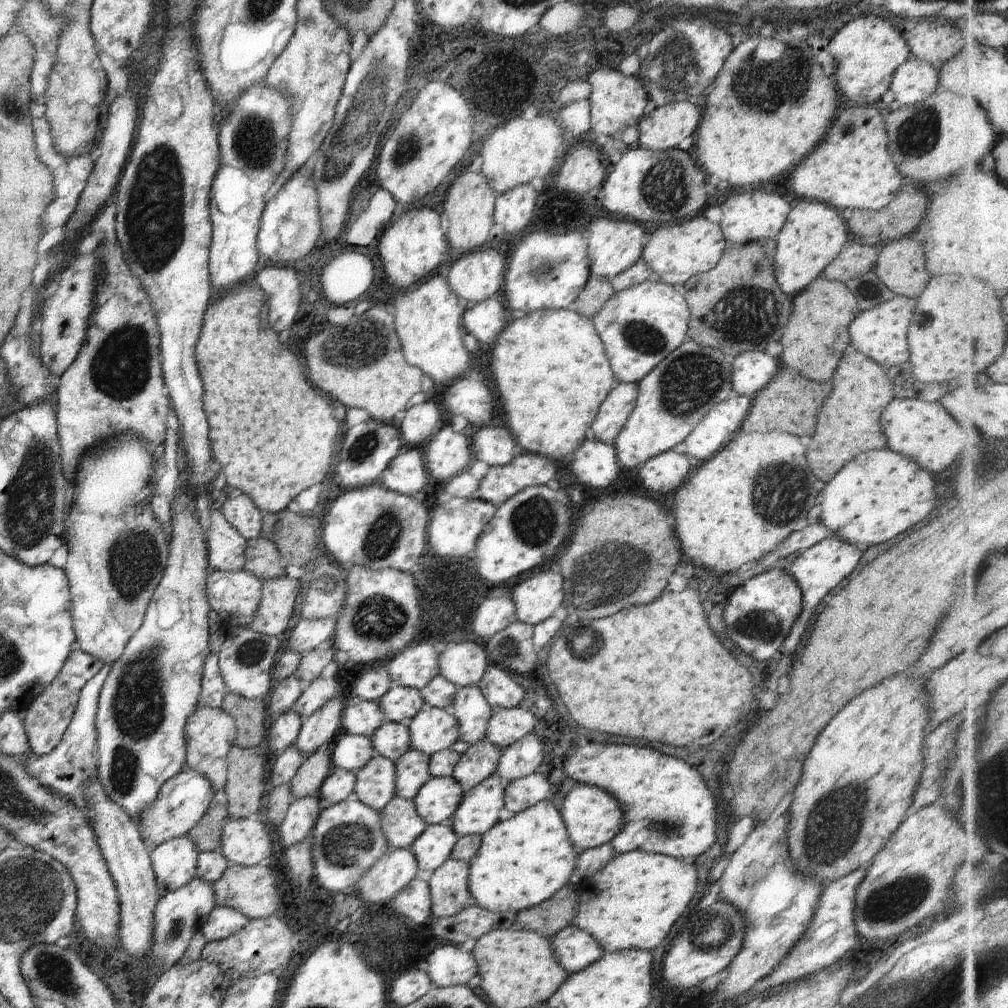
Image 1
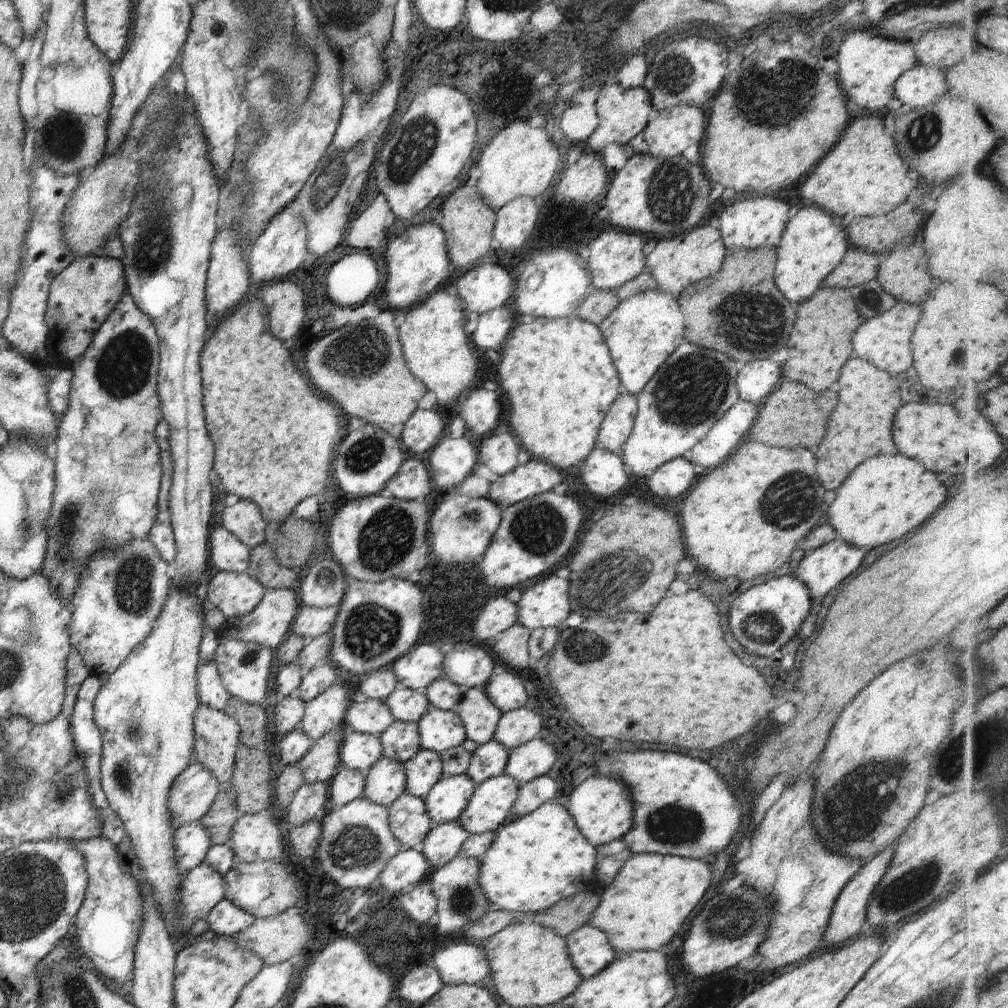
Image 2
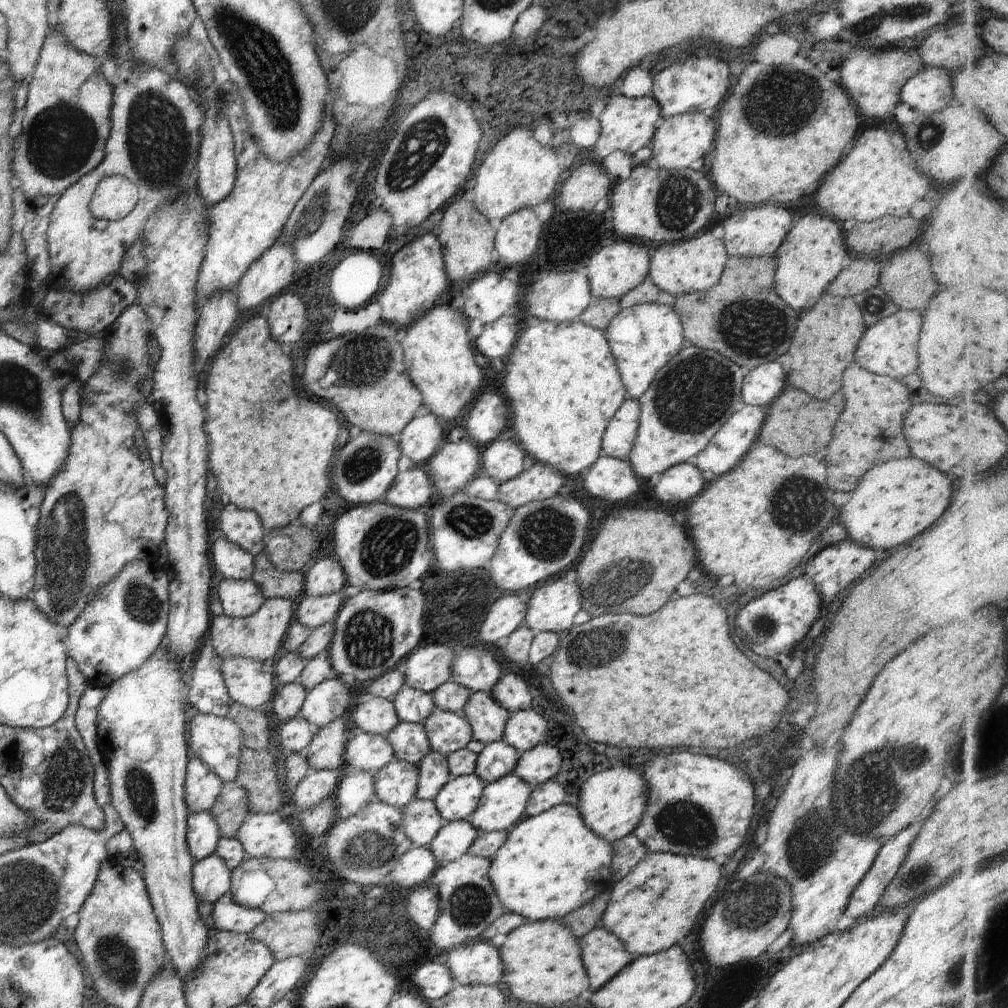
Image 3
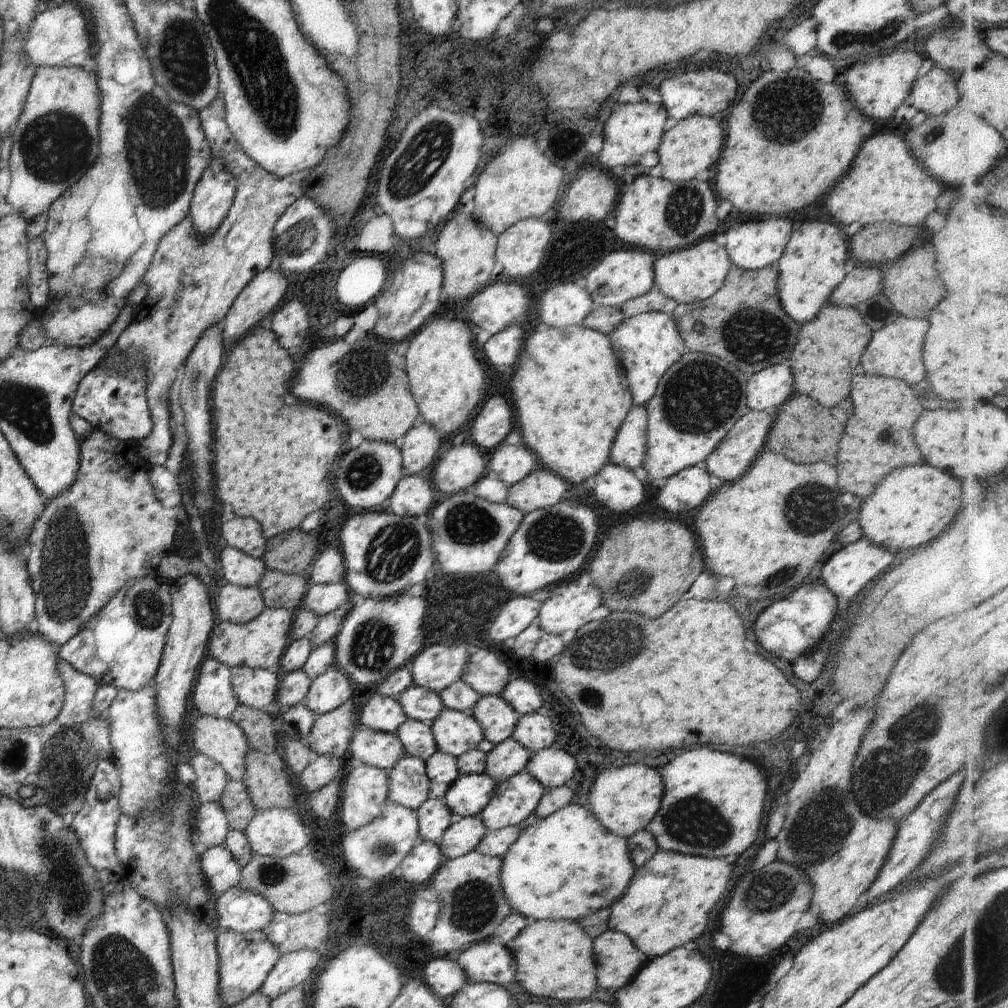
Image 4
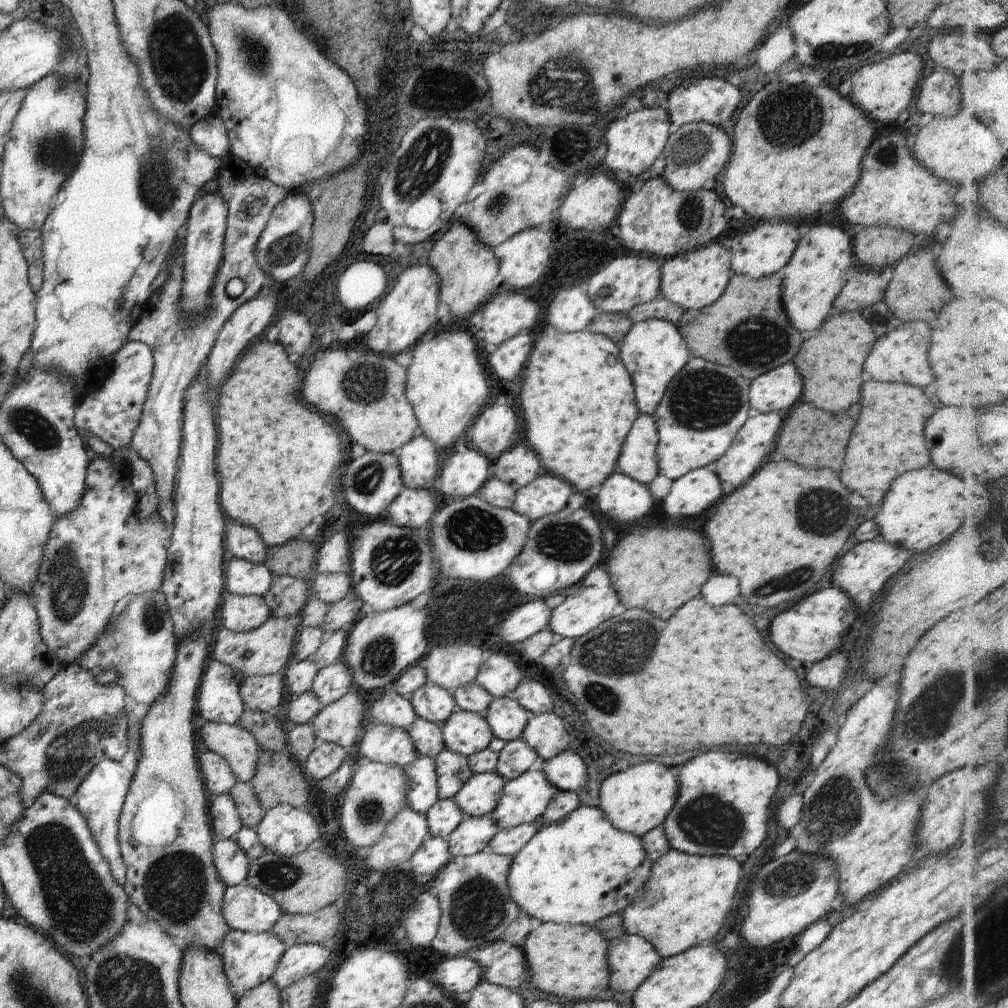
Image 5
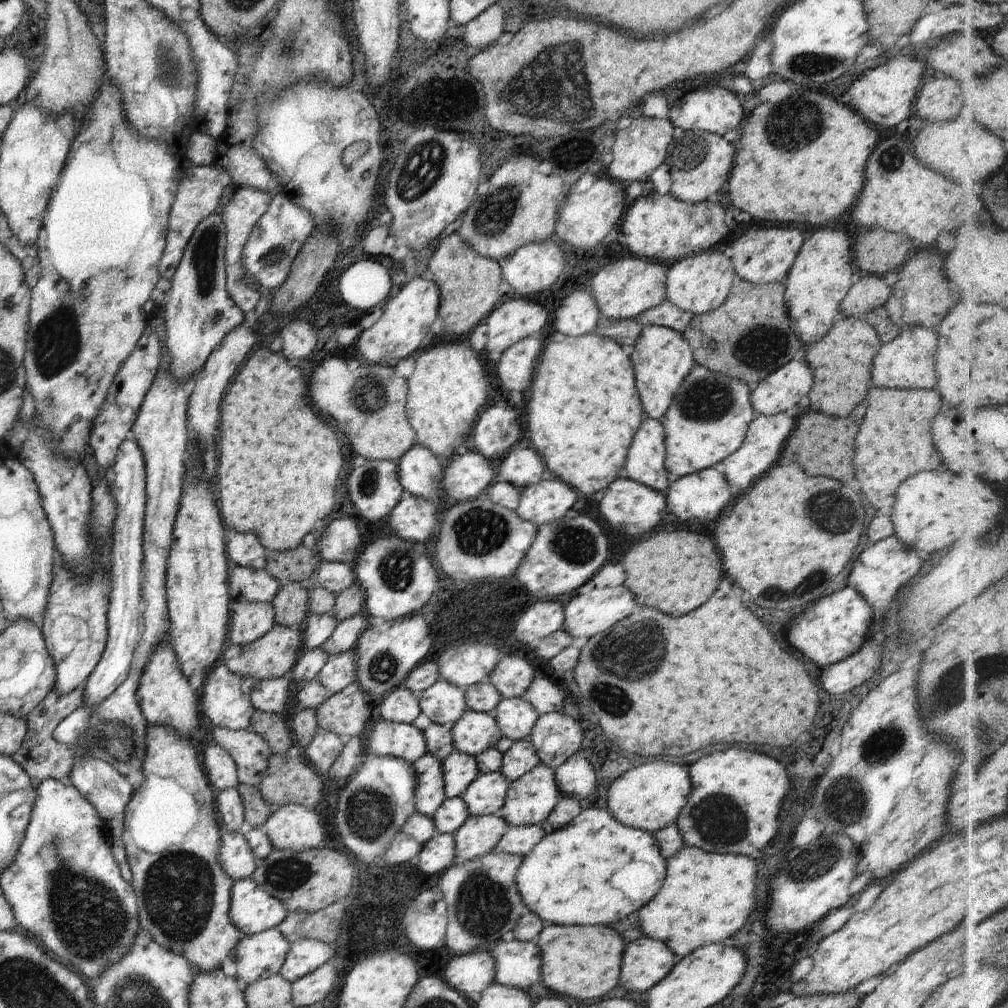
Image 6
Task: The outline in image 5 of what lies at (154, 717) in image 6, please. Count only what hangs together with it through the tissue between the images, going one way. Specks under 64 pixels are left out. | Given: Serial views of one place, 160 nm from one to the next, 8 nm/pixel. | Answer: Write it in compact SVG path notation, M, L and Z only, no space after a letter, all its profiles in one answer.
M161 590L128 597L120 604L106 630L86 652L77 656L75 663L94 678L106 671L114 671L116 684L124 689L126 698L150 706L165 691L177 651L178 637L168 609Z

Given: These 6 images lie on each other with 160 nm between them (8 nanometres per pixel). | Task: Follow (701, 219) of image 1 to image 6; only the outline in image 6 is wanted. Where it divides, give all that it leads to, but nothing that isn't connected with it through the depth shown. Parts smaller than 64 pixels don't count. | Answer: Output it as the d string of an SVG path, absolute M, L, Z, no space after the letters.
M716 248L666 264L666 300L694 315L720 308L737 279L729 254Z

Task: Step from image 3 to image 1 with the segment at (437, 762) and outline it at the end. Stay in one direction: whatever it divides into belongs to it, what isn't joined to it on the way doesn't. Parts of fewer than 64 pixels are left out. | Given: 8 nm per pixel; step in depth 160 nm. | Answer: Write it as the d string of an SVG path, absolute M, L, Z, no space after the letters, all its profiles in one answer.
M410 748L393 761L397 776L396 795L413 800L422 785L433 777L429 771L429 760L430 755Z

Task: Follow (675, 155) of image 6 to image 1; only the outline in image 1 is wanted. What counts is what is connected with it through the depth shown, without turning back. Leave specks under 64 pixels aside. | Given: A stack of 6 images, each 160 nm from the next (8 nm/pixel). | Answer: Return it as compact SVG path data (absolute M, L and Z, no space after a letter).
M688 101L671 102L664 106L656 107L649 114L645 114L637 120L640 146L661 151L678 148L678 143L686 136L694 136L694 132L700 122L701 112L698 107Z

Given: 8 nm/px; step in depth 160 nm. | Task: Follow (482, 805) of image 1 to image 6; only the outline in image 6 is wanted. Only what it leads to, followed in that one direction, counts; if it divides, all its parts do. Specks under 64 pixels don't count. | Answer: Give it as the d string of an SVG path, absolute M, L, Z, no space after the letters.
M541 762L530 772L510 782L505 803L496 815L503 818L511 826L540 825L554 810L560 794L553 769Z

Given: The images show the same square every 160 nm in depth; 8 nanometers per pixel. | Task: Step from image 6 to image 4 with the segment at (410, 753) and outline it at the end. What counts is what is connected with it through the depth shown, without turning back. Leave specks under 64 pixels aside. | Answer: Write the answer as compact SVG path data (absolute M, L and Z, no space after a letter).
M362 723L355 726L350 744L353 762L364 763L385 771L406 755L395 733L372 730Z

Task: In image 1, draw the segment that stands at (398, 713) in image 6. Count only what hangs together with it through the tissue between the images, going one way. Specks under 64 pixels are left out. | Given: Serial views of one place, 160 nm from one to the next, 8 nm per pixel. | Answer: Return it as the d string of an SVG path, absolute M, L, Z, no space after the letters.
M352 701L343 708L341 732L371 738L371 734L384 722L384 711L378 703L362 701L358 704Z

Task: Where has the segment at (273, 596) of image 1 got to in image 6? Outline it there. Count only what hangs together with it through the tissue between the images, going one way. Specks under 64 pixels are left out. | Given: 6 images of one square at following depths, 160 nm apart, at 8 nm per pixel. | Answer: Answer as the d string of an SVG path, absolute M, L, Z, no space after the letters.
M275 623L264 636L261 636L254 642L249 642L245 645L232 645L228 643L223 648L216 664L224 665L234 674L242 675L246 678L256 678L258 681L289 676L296 661L303 652L301 642L302 634L298 628L295 629L294 627L287 627L286 625Z

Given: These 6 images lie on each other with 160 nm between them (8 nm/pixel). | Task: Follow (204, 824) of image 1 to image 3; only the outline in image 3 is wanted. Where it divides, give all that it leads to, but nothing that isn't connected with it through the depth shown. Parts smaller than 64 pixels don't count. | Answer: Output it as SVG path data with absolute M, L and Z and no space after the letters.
M236 780L224 783L220 794L209 810L222 837L233 839L240 825L251 815L247 792Z

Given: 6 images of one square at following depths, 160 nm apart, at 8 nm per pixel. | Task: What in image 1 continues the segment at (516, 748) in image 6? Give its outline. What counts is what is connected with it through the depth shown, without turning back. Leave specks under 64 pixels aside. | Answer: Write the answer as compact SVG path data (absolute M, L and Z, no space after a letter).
M481 740L459 756L452 777L462 785L464 792L495 774L501 750L487 740Z

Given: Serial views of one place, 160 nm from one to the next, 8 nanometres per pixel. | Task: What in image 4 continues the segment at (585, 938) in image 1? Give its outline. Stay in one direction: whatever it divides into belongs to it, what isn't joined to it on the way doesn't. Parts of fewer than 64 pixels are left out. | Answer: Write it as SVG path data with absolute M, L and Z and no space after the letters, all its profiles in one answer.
M608 929L593 939L597 986L618 990L628 984L650 958L634 946L630 937Z

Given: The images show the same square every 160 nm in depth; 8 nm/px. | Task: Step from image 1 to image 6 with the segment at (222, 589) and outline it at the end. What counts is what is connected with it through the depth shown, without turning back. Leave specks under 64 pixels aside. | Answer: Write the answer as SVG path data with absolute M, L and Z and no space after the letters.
M230 602L227 642L245 645L264 636L275 625L275 610L271 603Z

